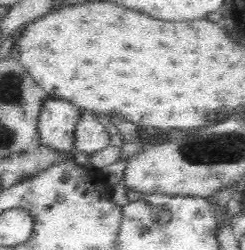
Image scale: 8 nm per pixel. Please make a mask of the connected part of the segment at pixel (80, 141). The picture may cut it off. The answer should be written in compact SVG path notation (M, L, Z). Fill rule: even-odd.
M83 113L75 127L74 149L82 154L95 153L109 146L109 132L103 127L97 114Z

